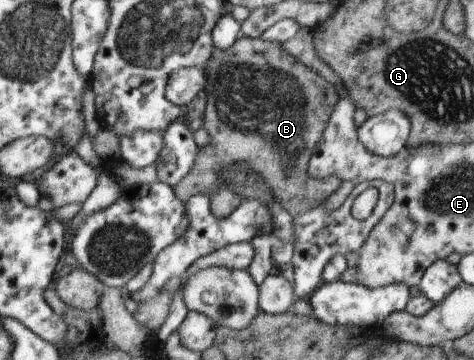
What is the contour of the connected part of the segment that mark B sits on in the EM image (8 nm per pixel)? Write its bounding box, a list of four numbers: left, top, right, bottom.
[172,35,341,216]

